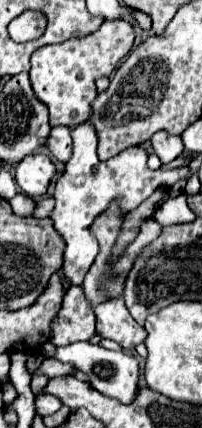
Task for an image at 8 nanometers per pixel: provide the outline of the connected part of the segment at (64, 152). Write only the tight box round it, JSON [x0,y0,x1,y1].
[46,126,72,164]

